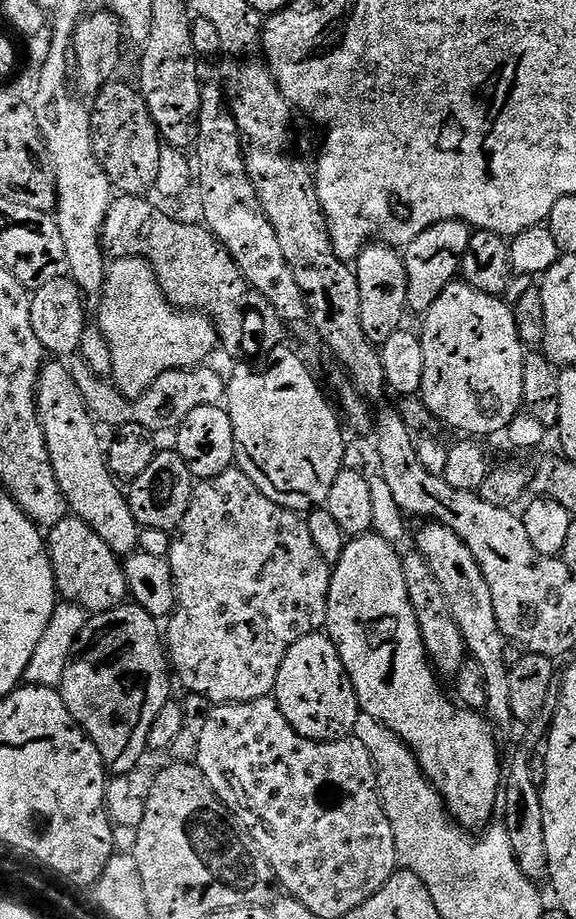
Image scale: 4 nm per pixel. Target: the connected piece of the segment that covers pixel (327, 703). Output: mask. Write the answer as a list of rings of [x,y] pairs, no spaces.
[[[300,636],[280,656],[276,664],[276,681],[272,684],[275,711],[300,736],[318,740],[329,735],[328,727],[336,720],[340,708],[340,684],[328,669],[328,660],[312,636]]]

